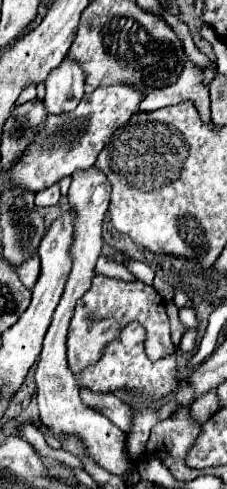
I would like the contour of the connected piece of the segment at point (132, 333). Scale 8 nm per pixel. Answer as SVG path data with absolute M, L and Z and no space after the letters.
M128 324L120 338L112 340L106 348L102 358L96 362L96 366L88 366L88 370L82 370L76 374L78 386L88 386L92 390L112 392L118 388L130 388L136 392L152 394L152 396L164 396L172 392L178 384L176 378L176 356L160 358L158 362L152 362L144 352L144 328L140 324Z

